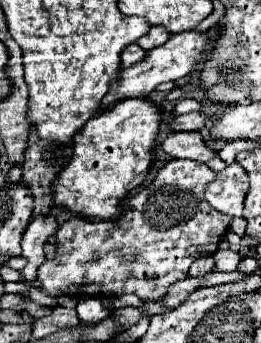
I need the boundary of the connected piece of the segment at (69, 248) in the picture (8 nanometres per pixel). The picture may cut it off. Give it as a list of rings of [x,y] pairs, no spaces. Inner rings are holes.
[[[183,159],[167,161],[159,175],[151,185],[141,187],[135,195],[131,195],[123,203],[123,215],[111,221],[91,221],[73,217],[61,225],[57,231],[57,253],[53,259],[47,259],[37,271],[39,289],[49,297],[71,295],[71,297],[99,297],[99,299],[115,299],[121,295],[137,295],[143,301],[161,301],[167,295],[167,289],[187,279],[189,265],[205,255],[213,255],[219,249],[219,241],[229,231],[231,215],[223,215],[215,211],[205,199],[203,191],[211,179],[215,179],[215,171],[205,163],[191,163]]]

